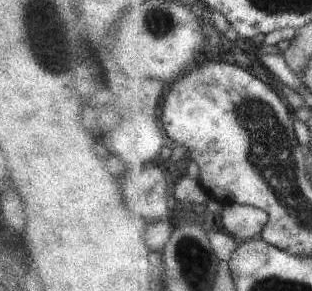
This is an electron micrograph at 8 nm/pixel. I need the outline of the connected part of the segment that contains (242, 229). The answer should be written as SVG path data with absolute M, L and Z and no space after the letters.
M236 202L224 206L221 222L228 232L245 241L260 237L269 219L269 211Z

